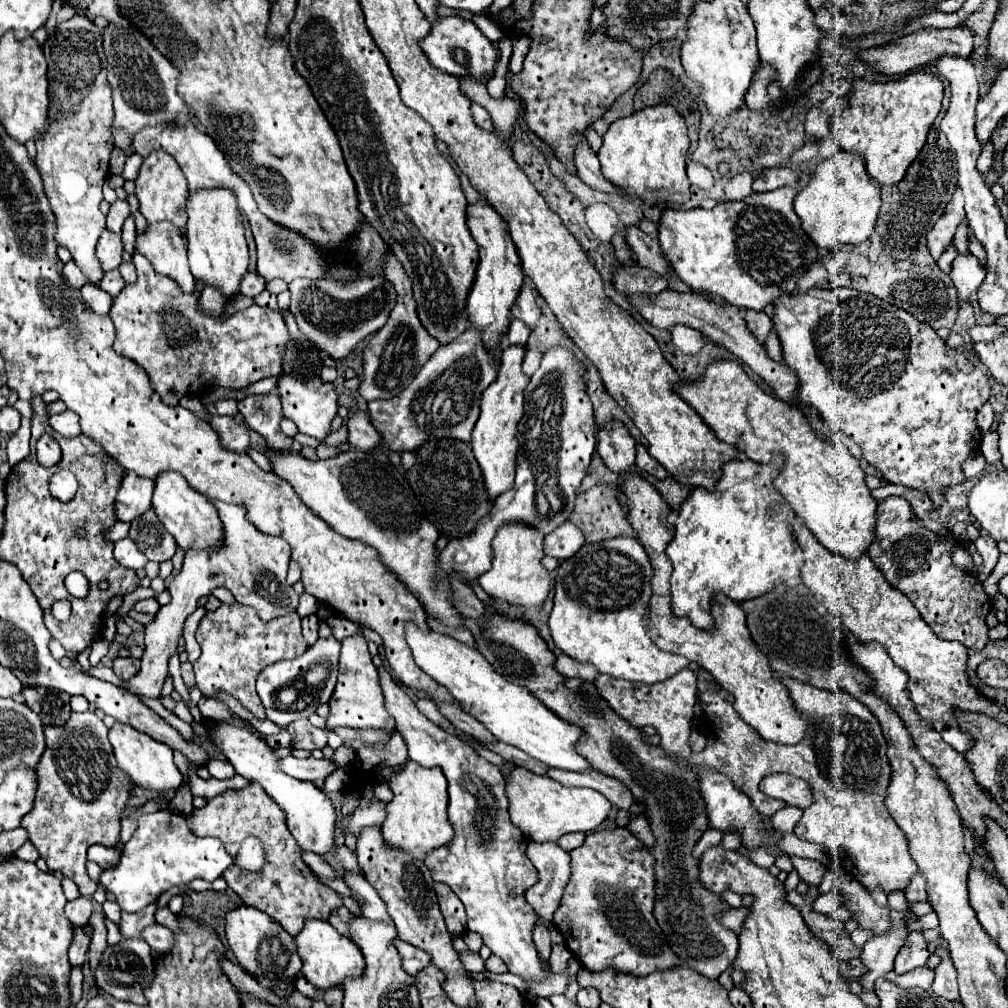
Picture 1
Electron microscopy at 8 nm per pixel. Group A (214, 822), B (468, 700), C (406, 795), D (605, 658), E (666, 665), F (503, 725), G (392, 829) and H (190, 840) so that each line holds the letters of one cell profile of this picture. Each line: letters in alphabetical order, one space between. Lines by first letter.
A
B F
C G
D E
H

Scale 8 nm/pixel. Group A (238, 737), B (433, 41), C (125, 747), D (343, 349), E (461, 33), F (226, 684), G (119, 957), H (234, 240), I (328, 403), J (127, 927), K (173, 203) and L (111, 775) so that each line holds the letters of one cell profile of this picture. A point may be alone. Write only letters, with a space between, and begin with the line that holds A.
A
B E
C
D
F
G
H
I
J
K
L

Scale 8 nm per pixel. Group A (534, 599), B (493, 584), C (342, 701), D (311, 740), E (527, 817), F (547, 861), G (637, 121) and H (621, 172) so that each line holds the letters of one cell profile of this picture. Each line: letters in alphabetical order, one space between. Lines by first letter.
A B
C
D
E
F
G H

